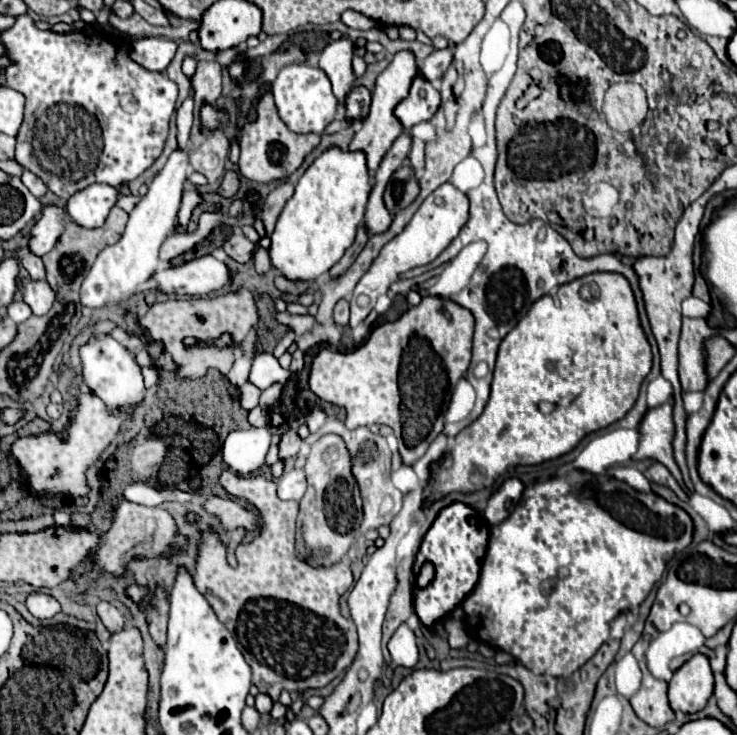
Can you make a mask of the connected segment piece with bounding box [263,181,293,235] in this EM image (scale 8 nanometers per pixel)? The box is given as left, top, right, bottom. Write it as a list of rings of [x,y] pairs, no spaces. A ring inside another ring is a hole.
[[[281,183],[279,187],[275,187],[267,197],[265,197],[265,205],[263,205],[263,225],[265,225],[265,231],[267,235],[273,233],[273,227],[275,227],[275,221],[281,213],[281,209],[285,207],[287,199],[293,195],[293,185],[291,183]]]

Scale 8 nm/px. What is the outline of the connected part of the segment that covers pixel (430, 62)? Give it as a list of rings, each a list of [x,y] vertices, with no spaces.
[[[445,47],[445,49],[435,49],[423,63],[421,63],[421,73],[427,81],[437,83],[439,77],[447,71],[447,67],[453,61],[453,47]]]

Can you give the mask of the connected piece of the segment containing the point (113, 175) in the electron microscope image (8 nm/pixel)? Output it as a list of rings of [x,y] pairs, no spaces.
[[[25,13],[15,25],[1,33],[9,57],[15,65],[7,67],[7,85],[25,95],[25,119],[17,135],[15,159],[49,187],[63,203],[77,191],[93,183],[121,187],[137,179],[161,155],[169,119],[175,111],[177,85],[165,73],[153,73],[137,65],[129,57],[127,43],[109,41],[101,35],[85,33],[53,33],[35,27]]]

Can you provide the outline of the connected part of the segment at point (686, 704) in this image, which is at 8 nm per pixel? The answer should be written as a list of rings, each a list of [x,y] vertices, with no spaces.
[[[701,653],[693,655],[669,681],[669,705],[673,711],[697,713],[713,695],[713,673],[709,659]]]

